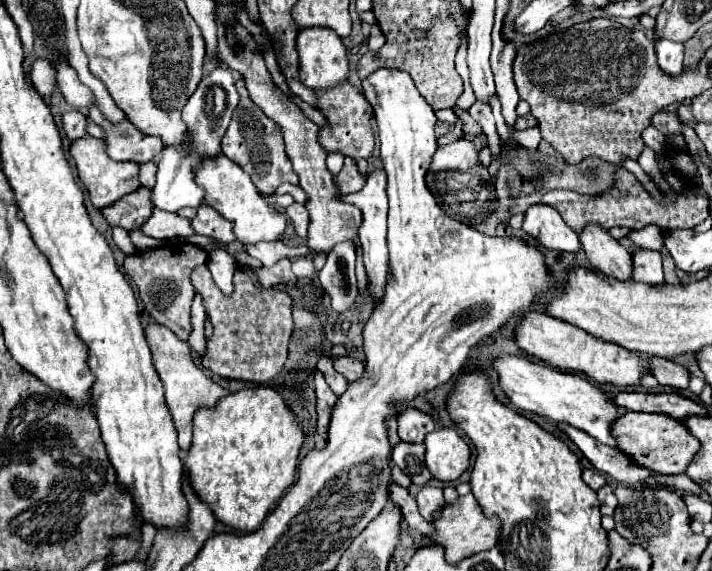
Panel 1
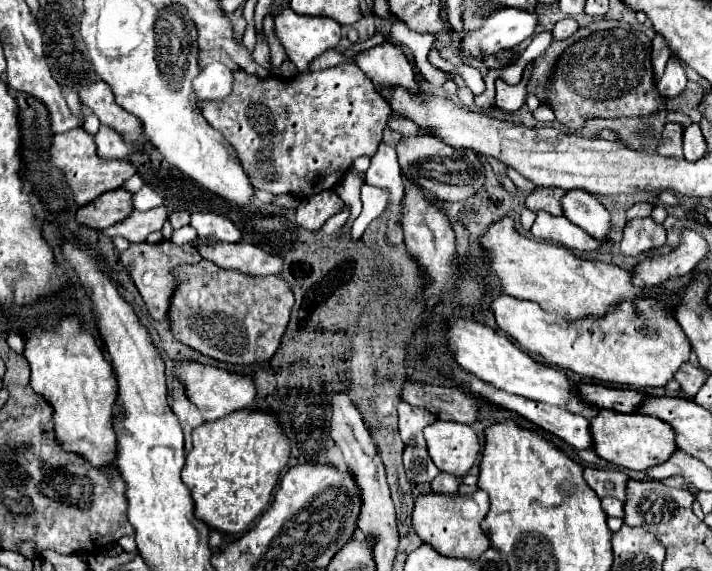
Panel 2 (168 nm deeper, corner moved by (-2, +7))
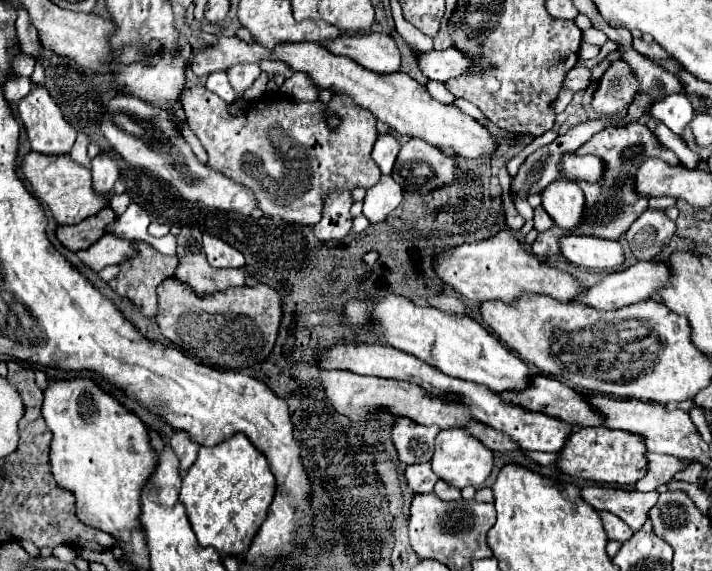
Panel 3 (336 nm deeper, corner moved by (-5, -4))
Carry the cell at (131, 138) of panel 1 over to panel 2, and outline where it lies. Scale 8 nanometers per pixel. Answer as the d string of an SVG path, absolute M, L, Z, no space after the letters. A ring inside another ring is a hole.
M101 126L95 134L97 154L103 160L123 160L131 154L131 146L123 142L123 138L109 126Z

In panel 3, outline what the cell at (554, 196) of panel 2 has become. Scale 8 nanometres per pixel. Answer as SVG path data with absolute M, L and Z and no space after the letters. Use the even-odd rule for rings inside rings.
M536 207L534 209L534 229L542 233L542 231L548 231L552 227L554 227L554 221L550 219L550 215L542 207Z

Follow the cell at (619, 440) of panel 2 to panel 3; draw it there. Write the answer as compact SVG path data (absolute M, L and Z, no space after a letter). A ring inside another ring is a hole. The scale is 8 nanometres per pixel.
M586 427L578 429L566 441L566 449L560 451L558 467L582 479L592 479L596 483L618 483L618 485L634 485L648 473L648 459L646 459L646 443L642 435L608 429L608 427Z

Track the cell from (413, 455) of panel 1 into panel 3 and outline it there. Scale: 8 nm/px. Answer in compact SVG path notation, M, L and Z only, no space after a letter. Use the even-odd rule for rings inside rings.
M420 463L420 465L408 465L404 471L404 477L414 493L432 493L438 477L430 469L430 463Z

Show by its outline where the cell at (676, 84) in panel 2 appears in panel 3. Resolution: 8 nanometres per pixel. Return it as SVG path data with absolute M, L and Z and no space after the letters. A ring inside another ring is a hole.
M672 93L672 95L664 97L662 101L656 101L650 107L650 113L654 119L668 125L676 135L680 135L694 117L692 103L690 103L690 99L686 99L684 93Z

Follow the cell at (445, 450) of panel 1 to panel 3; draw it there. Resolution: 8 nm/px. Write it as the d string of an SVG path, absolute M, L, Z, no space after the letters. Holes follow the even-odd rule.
M442 429L436 435L436 447L434 447L434 457L432 457L432 471L444 479L446 483L462 489L462 487L478 487L480 483L486 481L486 477L492 471L492 451L484 447L478 439L468 435L462 429Z

